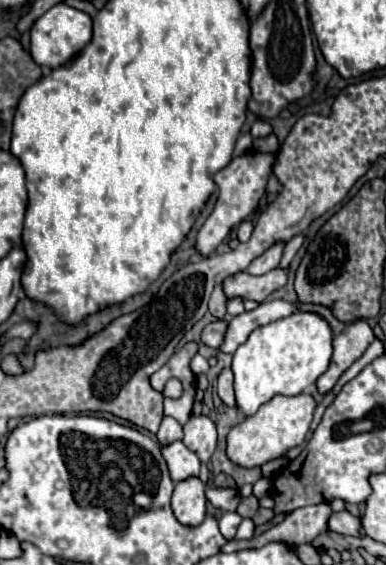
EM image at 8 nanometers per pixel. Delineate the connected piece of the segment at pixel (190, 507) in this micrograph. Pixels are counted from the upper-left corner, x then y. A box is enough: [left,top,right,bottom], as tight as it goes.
[171,478,205,526]

